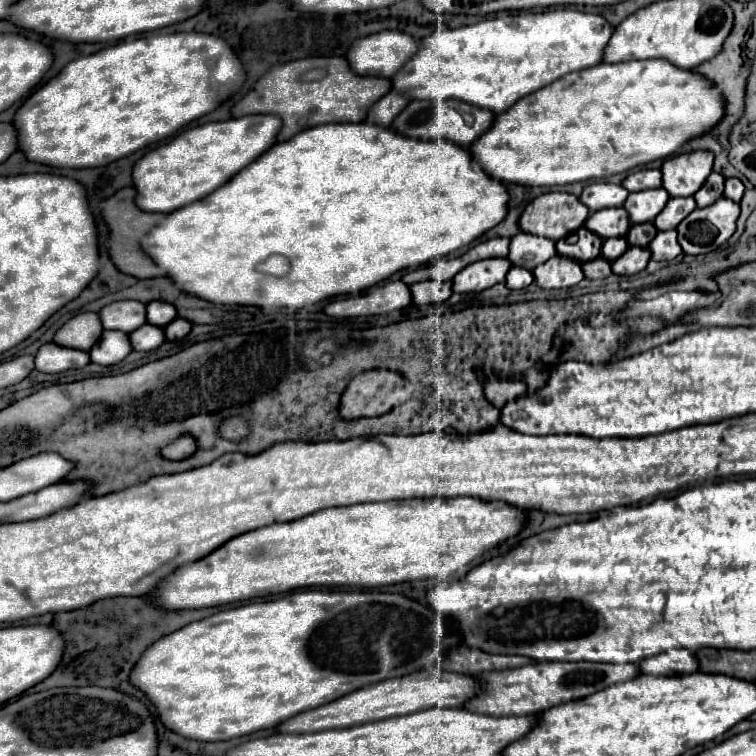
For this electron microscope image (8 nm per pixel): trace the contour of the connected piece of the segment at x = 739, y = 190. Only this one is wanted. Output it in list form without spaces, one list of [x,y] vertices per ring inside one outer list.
[[[728,178],[724,184],[724,198],[740,202],[742,194],[744,194],[744,184],[738,178]]]

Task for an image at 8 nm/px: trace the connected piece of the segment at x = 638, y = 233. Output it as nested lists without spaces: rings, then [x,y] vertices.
[[[644,222],[644,224],[632,224],[628,230],[628,244],[630,246],[640,246],[640,248],[648,248],[648,244],[654,240],[654,236],[658,234],[656,226],[652,222]]]

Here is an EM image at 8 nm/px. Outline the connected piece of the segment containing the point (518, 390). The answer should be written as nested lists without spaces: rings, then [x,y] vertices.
[[[480,370],[480,374],[484,374],[484,396],[496,408],[502,408],[508,400],[514,400],[528,390],[526,382],[520,382],[520,378],[496,378],[492,370]]]

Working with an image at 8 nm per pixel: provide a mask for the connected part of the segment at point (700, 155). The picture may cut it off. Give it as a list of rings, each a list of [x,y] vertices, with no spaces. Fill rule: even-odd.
[[[690,150],[662,162],[662,186],[670,196],[694,196],[712,172],[714,154]]]

